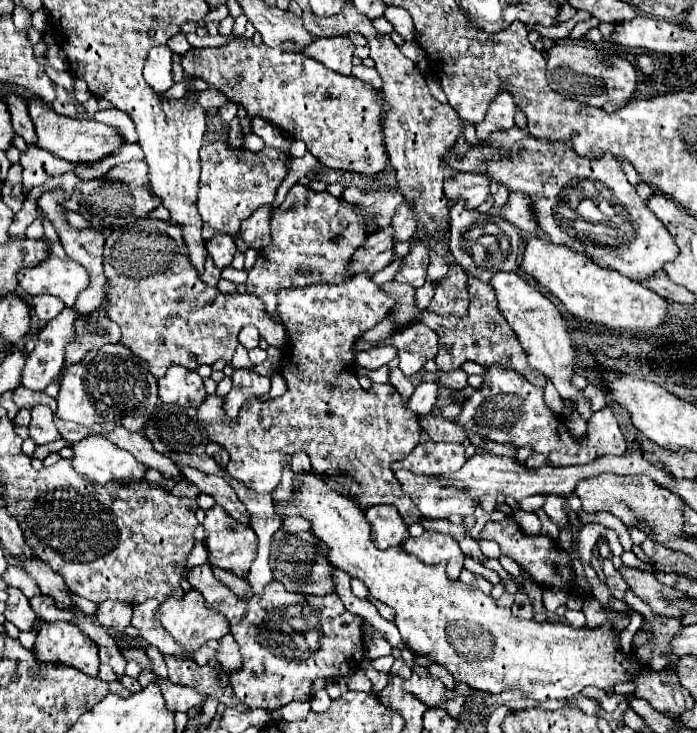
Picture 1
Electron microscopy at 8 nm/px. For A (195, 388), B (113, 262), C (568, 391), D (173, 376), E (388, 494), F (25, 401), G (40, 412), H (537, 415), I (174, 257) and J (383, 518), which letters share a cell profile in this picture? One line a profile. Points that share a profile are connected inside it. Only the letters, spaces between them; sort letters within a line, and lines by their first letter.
A D
B I
C
E
F
G
H
J

